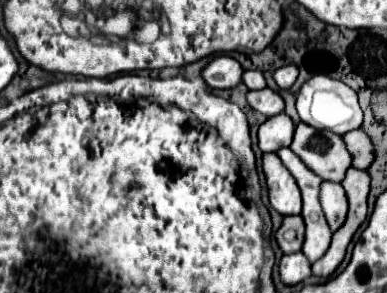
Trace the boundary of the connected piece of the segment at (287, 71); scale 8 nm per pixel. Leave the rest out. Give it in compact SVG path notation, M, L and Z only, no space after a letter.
M294 64L282 66L282 68L278 68L278 70L274 72L274 80L276 80L276 84L278 84L280 88L290 88L290 86L296 82L296 78L298 78L298 68L296 68Z

